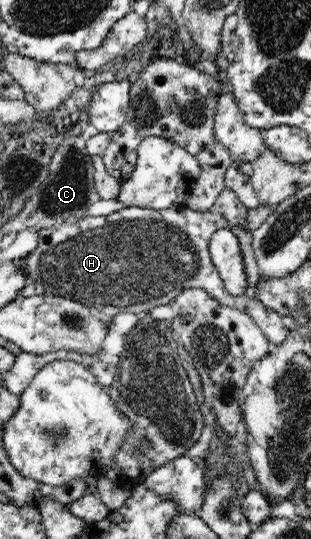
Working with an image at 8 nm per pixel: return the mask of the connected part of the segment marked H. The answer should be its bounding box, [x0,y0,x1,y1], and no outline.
[18,207,290,346]

